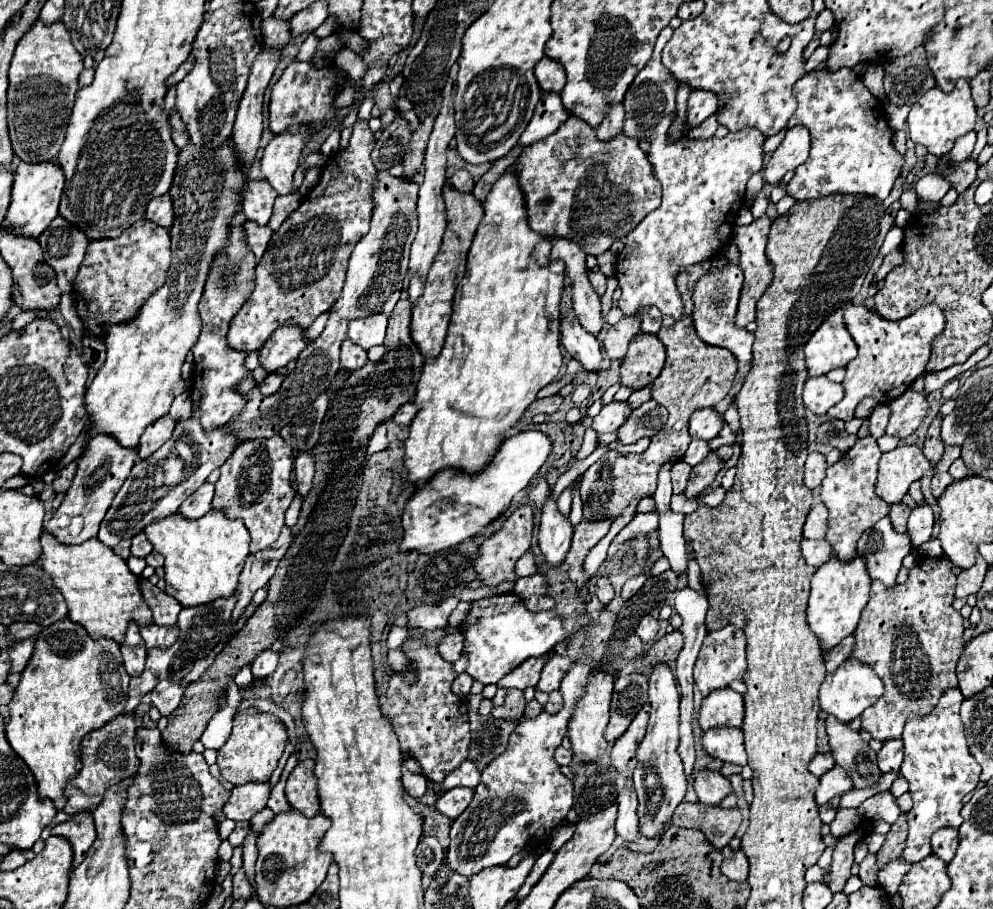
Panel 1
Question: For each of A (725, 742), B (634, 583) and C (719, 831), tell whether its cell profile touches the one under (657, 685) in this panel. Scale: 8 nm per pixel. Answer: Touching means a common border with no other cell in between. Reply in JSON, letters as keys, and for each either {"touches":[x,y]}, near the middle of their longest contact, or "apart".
{"A":"apart","B":"apart","C":{"touches":[675,808]}}

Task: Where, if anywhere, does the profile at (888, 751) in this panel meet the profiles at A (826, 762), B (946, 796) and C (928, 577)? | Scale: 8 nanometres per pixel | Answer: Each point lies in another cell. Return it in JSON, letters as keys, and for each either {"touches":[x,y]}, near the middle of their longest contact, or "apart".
{"A":"apart","B":{"touches":[903,754]},"C":{"touches":[892,738]}}

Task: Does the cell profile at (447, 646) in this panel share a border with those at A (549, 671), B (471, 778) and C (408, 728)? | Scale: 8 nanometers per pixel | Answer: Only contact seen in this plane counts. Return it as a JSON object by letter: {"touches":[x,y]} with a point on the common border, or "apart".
{"A":"apart","B":"apart","C":{"touches":[437,650]}}

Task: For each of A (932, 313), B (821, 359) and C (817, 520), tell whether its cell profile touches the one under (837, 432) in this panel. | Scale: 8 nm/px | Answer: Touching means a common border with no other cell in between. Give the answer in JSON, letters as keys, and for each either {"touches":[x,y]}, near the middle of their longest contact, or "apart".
{"A":{"touches":[837,418]},"B":"apart","C":"apart"}

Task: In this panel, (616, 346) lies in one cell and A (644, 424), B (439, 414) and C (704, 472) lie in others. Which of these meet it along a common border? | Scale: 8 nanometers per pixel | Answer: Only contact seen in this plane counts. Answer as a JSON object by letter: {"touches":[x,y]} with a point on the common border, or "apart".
{"A":"apart","B":"apart","C":"apart"}

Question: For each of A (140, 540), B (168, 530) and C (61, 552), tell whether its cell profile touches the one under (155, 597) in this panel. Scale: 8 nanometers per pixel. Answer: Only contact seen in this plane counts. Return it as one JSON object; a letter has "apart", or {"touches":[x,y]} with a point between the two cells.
{"A":"apart","B":{"touches":[174,598]},"C":{"touches":[146,601]}}

